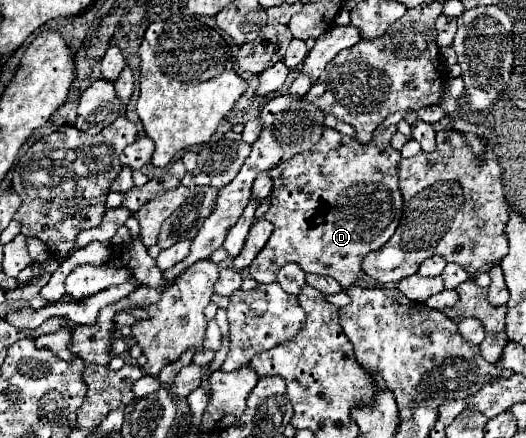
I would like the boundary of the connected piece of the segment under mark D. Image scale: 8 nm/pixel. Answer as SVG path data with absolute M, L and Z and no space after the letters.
M389 126L389 128L383 130L383 134L381 134L377 140L371 140L369 144L359 144L359 142L357 142L355 138L351 138L351 136L345 136L345 134L341 134L341 132L333 130L333 128L325 128L321 140L315 144L315 148L313 148L311 152L297 154L297 156L293 156L291 160L287 160L287 162L283 162L283 164L279 164L279 166L275 166L275 168L269 170L269 176L271 176L271 180L273 180L273 192L271 192L271 198L269 198L269 210L265 212L263 218L269 220L269 222L275 226L275 230L273 230L273 236L271 236L271 240L269 240L269 246L267 246L265 250L261 250L259 256L251 262L249 274L253 276L253 280L257 280L257 282L275 282L279 268L285 266L285 264L289 264L289 262L297 262L307 274L331 276L331 278L335 278L343 288L349 288L349 286L353 286L353 284L359 280L359 276L361 276L361 272L363 272L363 270L361 270L361 260L363 260L369 252L379 250L379 248L393 236L393 232L395 232L395 228L397 228L397 224L399 224L399 218L401 218L403 198L401 198L401 192L399 192L399 184L397 184L397 168L399 168L401 154L389 146L389 140L391 140L391 136L393 136L395 132L397 132L397 126Z

